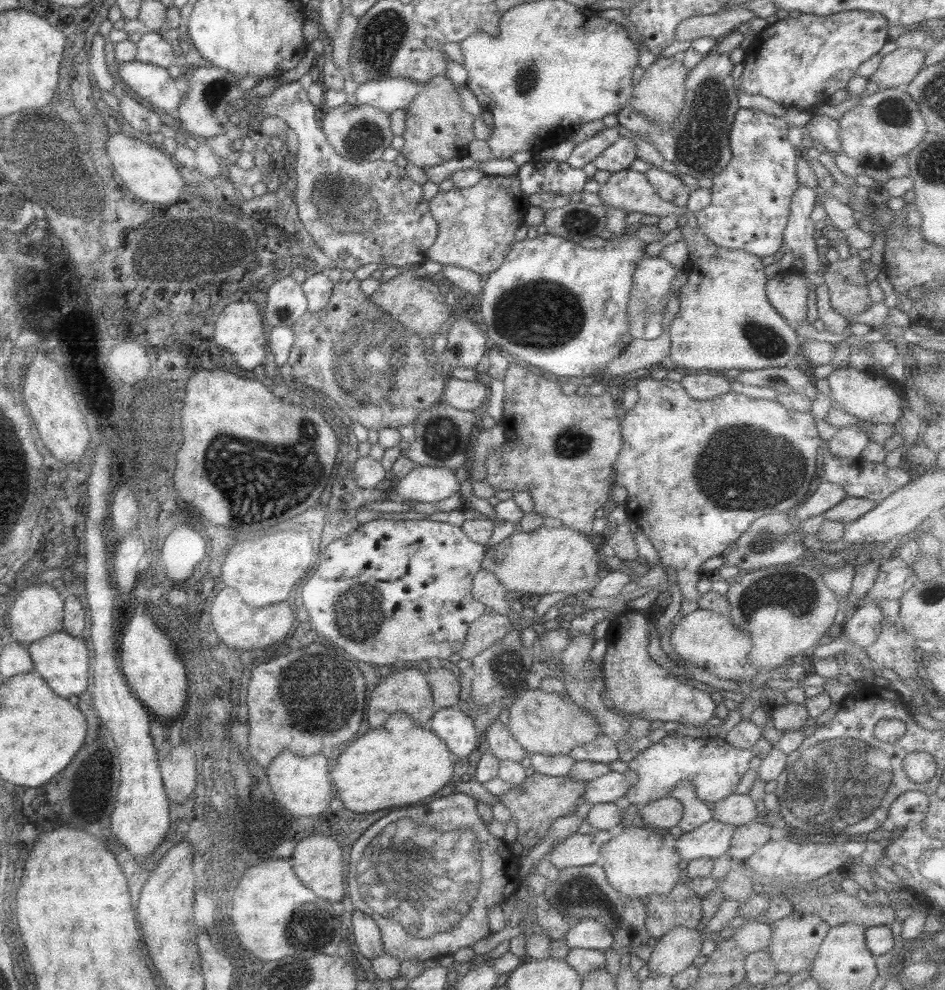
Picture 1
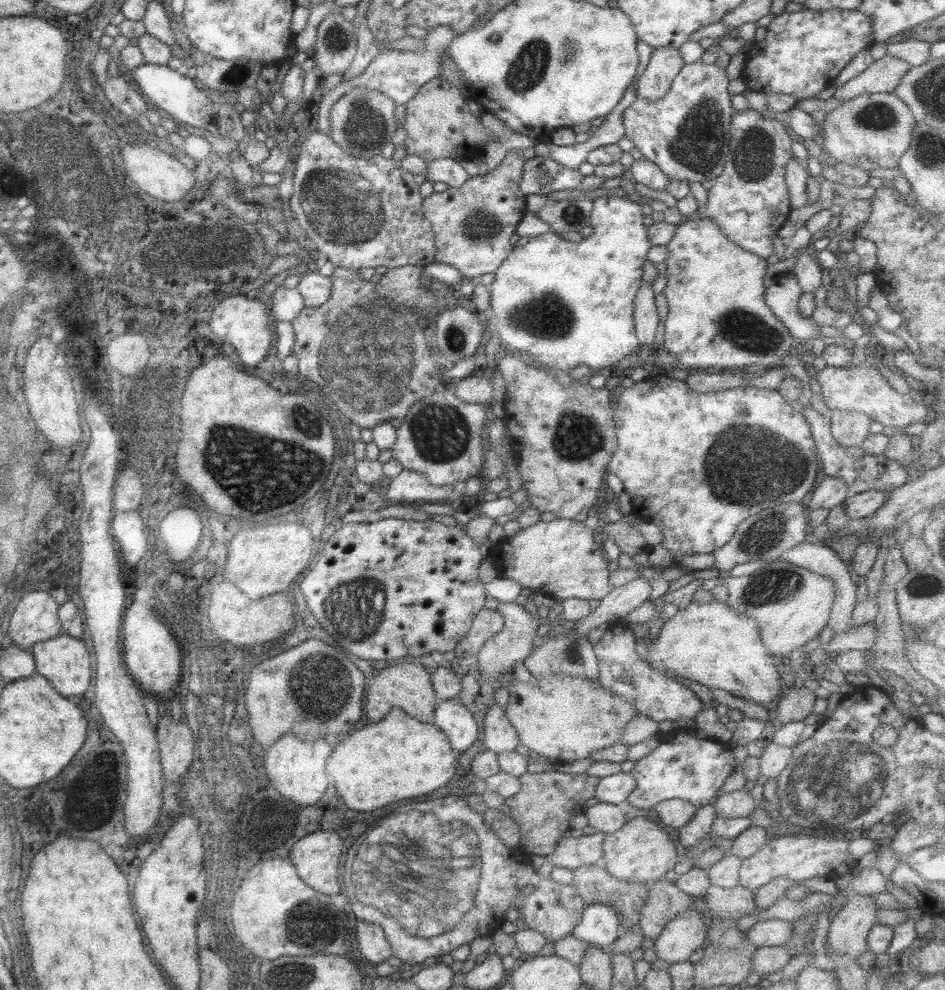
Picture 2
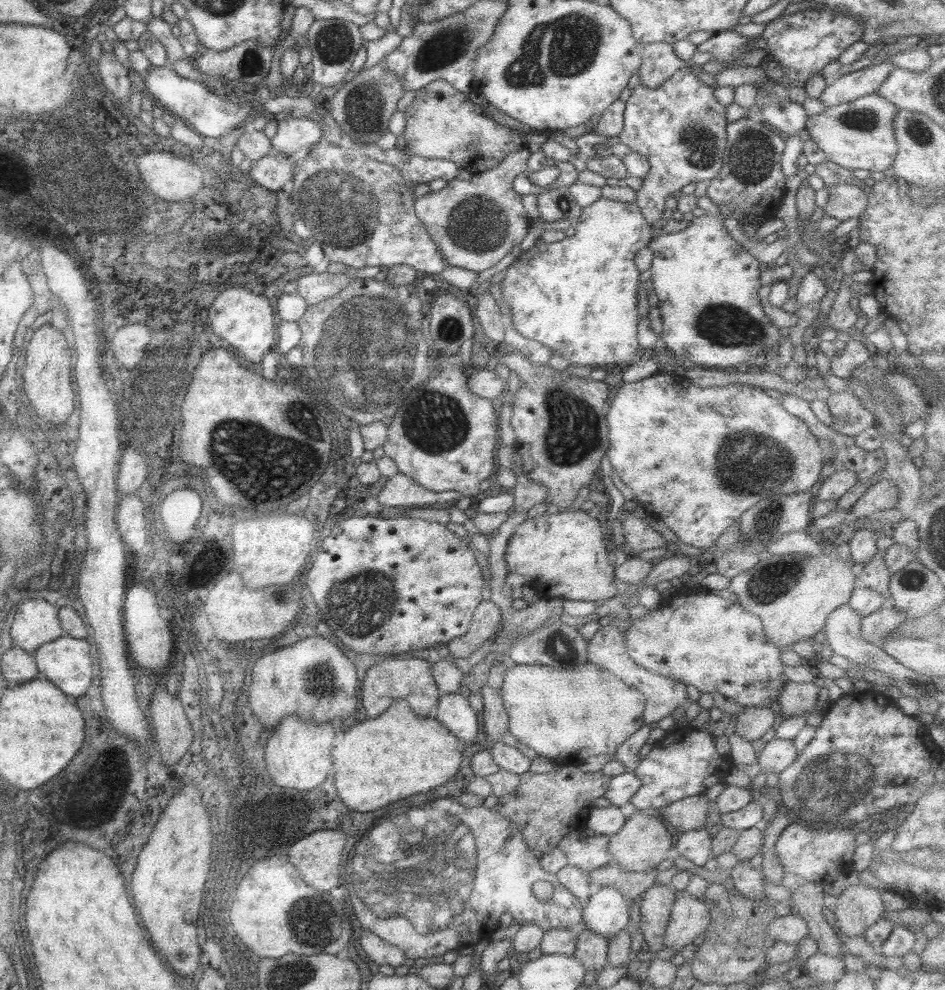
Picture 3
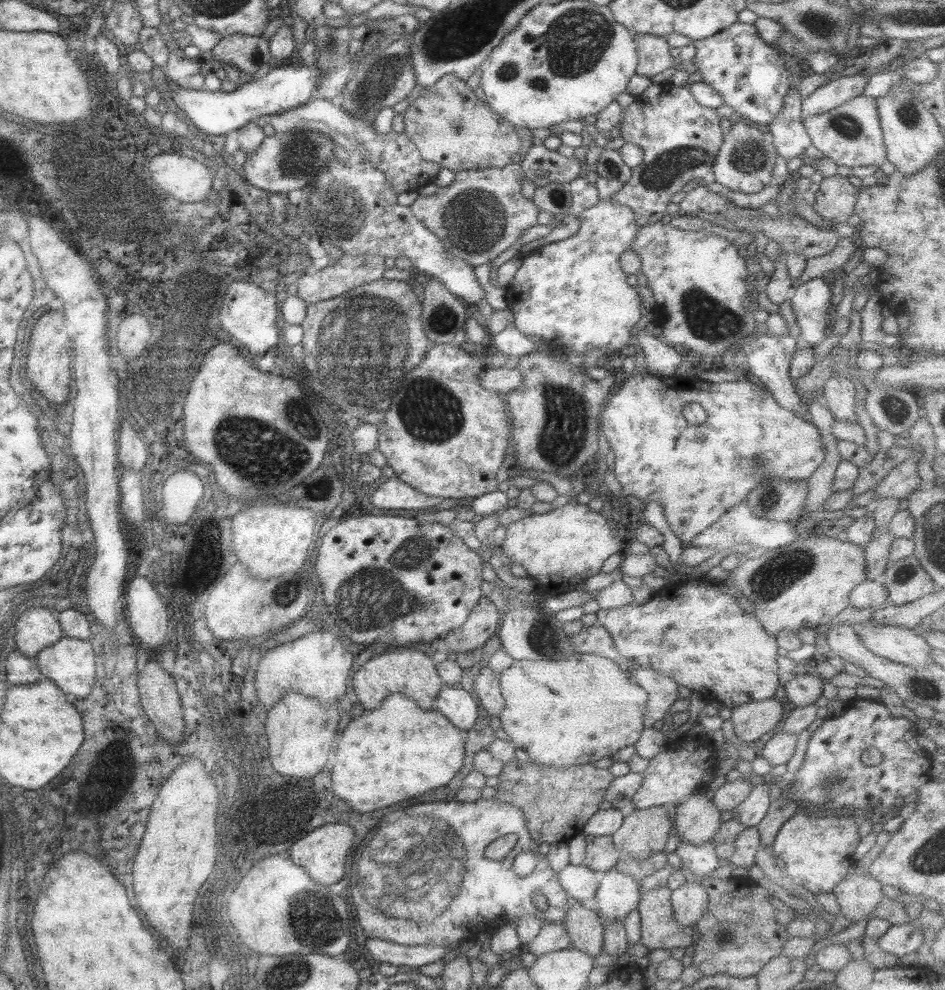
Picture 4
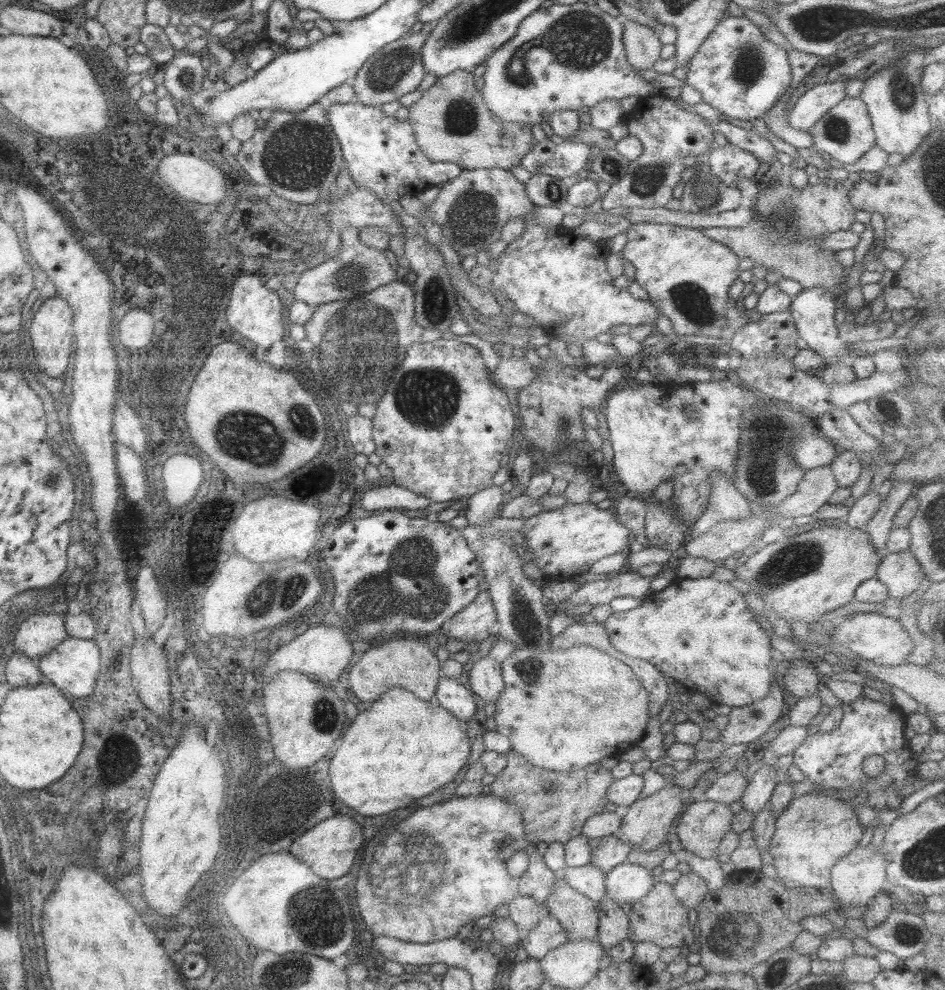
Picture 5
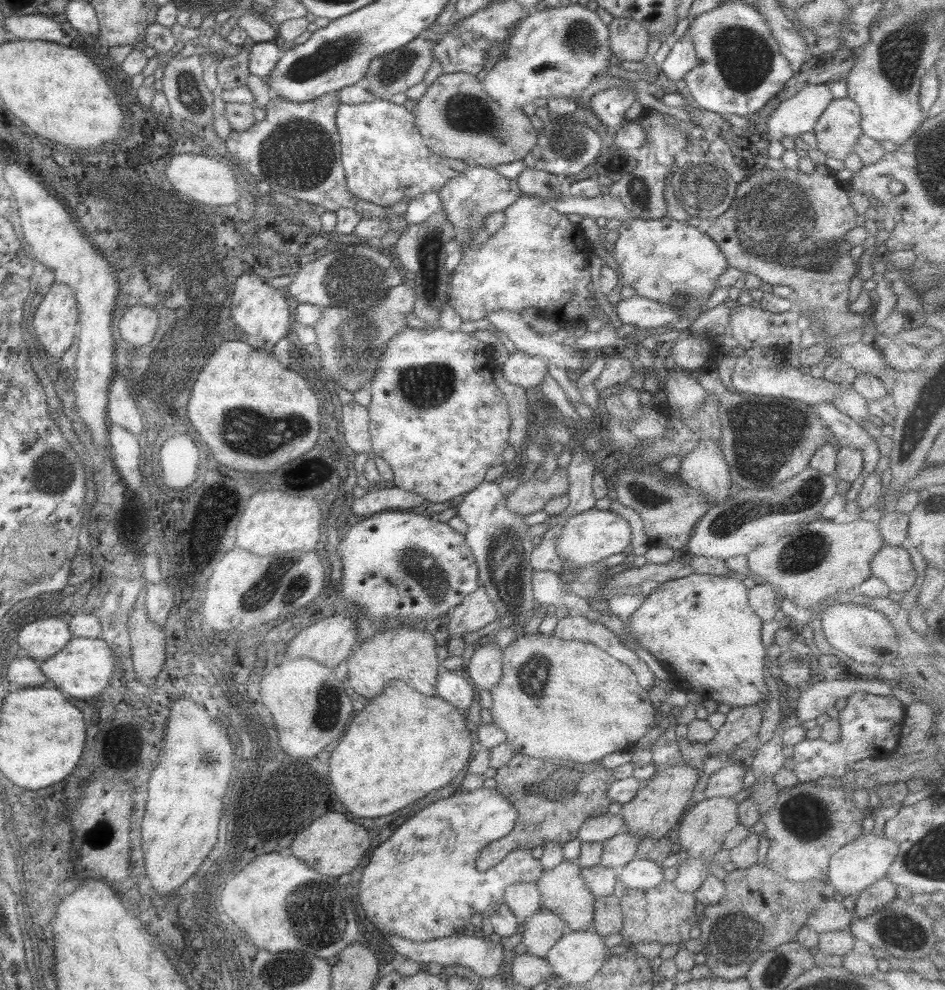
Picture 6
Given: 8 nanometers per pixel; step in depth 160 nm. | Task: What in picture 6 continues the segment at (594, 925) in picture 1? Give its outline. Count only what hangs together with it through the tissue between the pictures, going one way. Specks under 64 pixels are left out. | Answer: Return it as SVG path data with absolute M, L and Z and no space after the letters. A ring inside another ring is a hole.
M634 856L617 870L619 889L645 891L663 881L659 863Z

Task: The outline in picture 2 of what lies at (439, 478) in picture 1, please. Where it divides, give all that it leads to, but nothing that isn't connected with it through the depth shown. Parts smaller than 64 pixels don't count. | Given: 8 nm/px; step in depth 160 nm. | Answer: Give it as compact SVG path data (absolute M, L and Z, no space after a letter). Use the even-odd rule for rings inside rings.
M402 469L384 487L383 497L399 504L423 504L444 501L452 486L431 486L421 473Z

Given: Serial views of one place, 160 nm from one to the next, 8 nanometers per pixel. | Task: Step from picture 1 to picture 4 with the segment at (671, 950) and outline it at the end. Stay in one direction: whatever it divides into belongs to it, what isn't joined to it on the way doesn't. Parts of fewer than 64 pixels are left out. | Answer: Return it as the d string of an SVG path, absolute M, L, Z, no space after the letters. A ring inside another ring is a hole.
M685 882L670 892L670 906L677 925L691 928L704 916L708 908L707 893L697 882Z

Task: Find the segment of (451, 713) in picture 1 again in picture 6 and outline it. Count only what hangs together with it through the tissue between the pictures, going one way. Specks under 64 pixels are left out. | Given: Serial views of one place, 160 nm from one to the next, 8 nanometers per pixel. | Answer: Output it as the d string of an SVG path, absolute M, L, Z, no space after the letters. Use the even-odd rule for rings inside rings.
M440 668L436 676L436 696L465 713L473 700L470 681L463 673Z

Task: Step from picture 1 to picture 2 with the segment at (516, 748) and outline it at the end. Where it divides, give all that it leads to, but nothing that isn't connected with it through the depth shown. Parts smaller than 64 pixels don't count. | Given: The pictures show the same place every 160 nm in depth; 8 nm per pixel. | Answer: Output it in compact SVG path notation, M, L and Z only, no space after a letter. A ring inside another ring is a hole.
M494 703L485 713L483 719L483 748L495 754L511 752L518 745L514 728L509 724L504 712Z

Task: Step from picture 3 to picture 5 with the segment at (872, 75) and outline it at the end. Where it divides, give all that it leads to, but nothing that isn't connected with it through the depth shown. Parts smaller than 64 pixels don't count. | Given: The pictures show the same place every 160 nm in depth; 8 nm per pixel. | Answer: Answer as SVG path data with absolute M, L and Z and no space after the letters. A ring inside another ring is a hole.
M829 80L797 94L788 109L788 123L797 130L808 131L832 106L846 97L845 84L845 81Z

